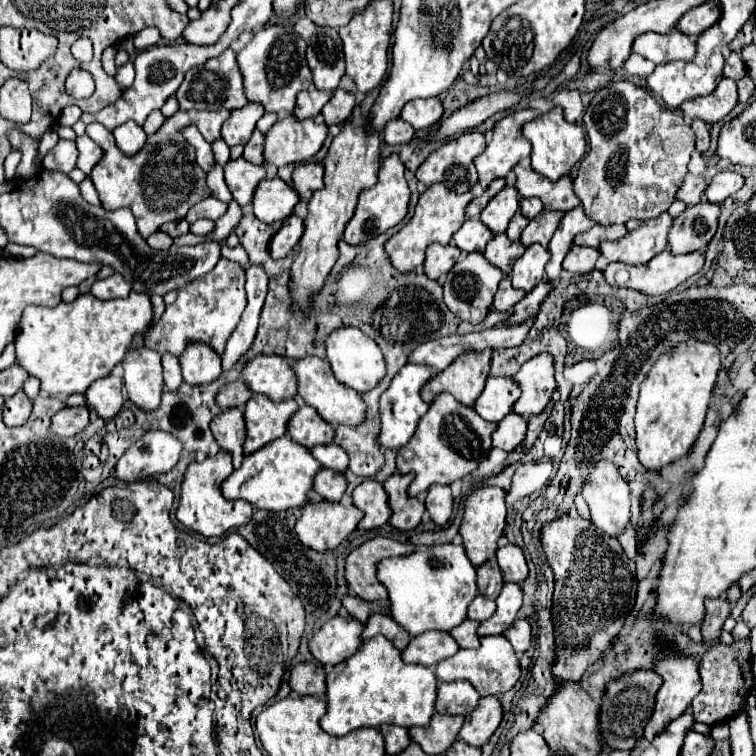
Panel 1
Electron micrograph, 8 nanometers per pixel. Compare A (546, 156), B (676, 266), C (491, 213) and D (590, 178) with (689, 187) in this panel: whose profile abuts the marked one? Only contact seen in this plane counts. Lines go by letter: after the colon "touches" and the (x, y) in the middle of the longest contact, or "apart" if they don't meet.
A: apart
B: apart
C: apart
D: touches (679, 185)

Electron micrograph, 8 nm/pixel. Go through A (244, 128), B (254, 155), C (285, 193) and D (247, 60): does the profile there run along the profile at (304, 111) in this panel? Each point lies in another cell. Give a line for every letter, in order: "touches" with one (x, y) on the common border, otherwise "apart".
A: apart
B: apart
C: apart
D: touches (296, 96)

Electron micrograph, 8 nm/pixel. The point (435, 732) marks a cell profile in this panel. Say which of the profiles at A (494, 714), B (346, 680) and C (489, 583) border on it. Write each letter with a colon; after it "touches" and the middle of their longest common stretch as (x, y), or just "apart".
A: touches (461, 727)
B: touches (424, 724)
C: apart

